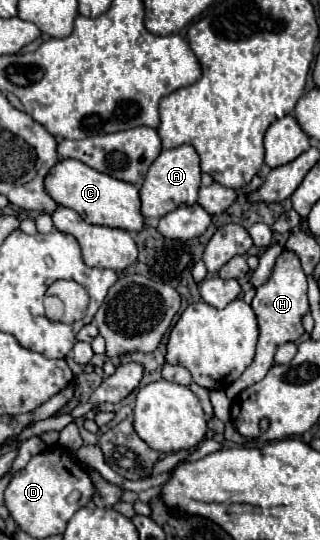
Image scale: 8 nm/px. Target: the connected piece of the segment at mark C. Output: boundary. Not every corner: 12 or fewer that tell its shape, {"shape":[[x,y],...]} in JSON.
{"shape":[[81,161],[45,177],[57,205],[91,225],[145,229],[137,187]]}

